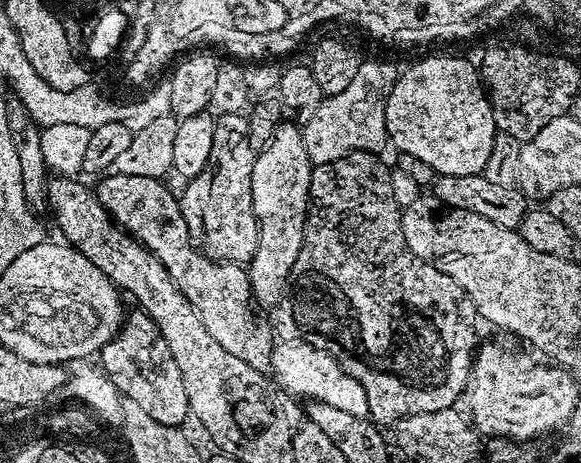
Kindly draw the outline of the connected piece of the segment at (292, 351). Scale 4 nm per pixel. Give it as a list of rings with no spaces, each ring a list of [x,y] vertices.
[[[301,339],[279,340],[272,351],[270,373],[277,388],[283,394],[286,392],[291,393],[294,397],[310,397],[306,399],[311,402],[324,401],[327,405],[336,407],[340,411],[348,411],[348,415],[365,418],[370,416],[364,387],[360,387],[360,383],[356,383],[356,379],[352,379],[352,375],[343,371],[342,365],[335,357],[312,347],[307,341]]]

